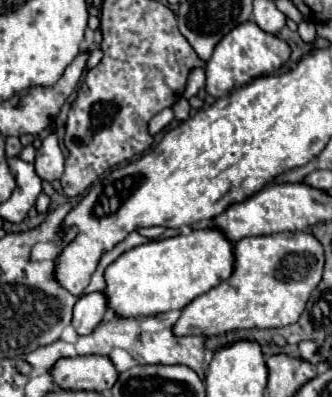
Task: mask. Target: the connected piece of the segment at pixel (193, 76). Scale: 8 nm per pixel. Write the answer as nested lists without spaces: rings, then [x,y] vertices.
[[[203,68],[191,70],[189,80],[187,80],[187,88],[185,88],[185,92],[183,92],[183,98],[189,100],[189,98],[195,96],[203,86],[205,86],[205,70],[203,70]]]

